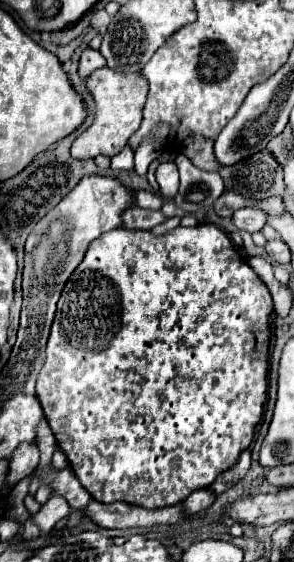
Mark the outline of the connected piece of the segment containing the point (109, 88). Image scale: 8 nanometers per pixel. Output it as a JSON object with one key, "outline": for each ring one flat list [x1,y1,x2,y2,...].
{"outline":[[103,66,87,78,87,88,95,98,97,112,95,112,95,120,91,128,73,142,71,156,81,158,81,160,95,158,97,154,115,156,127,146,131,134,135,134,135,130,141,126,143,106,147,100,147,80,143,78,141,72,123,74,123,72,113,72,111,68]]}

